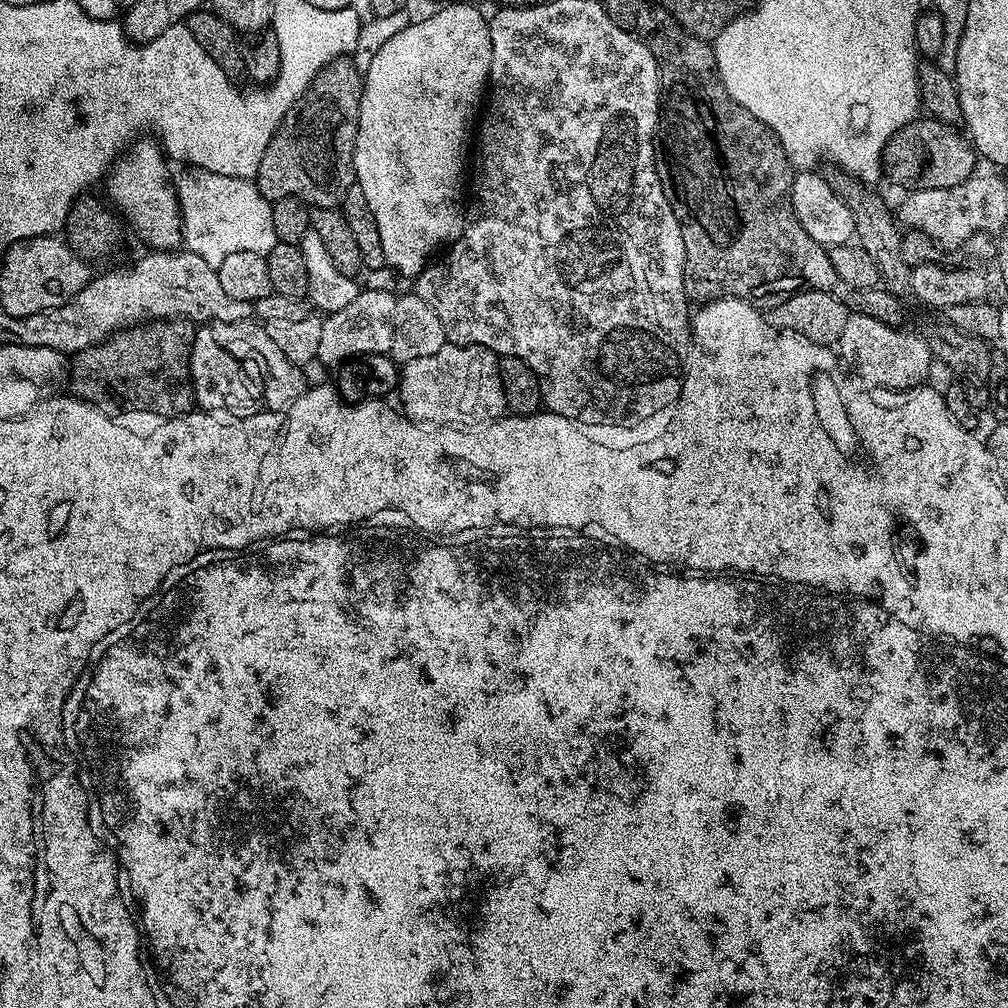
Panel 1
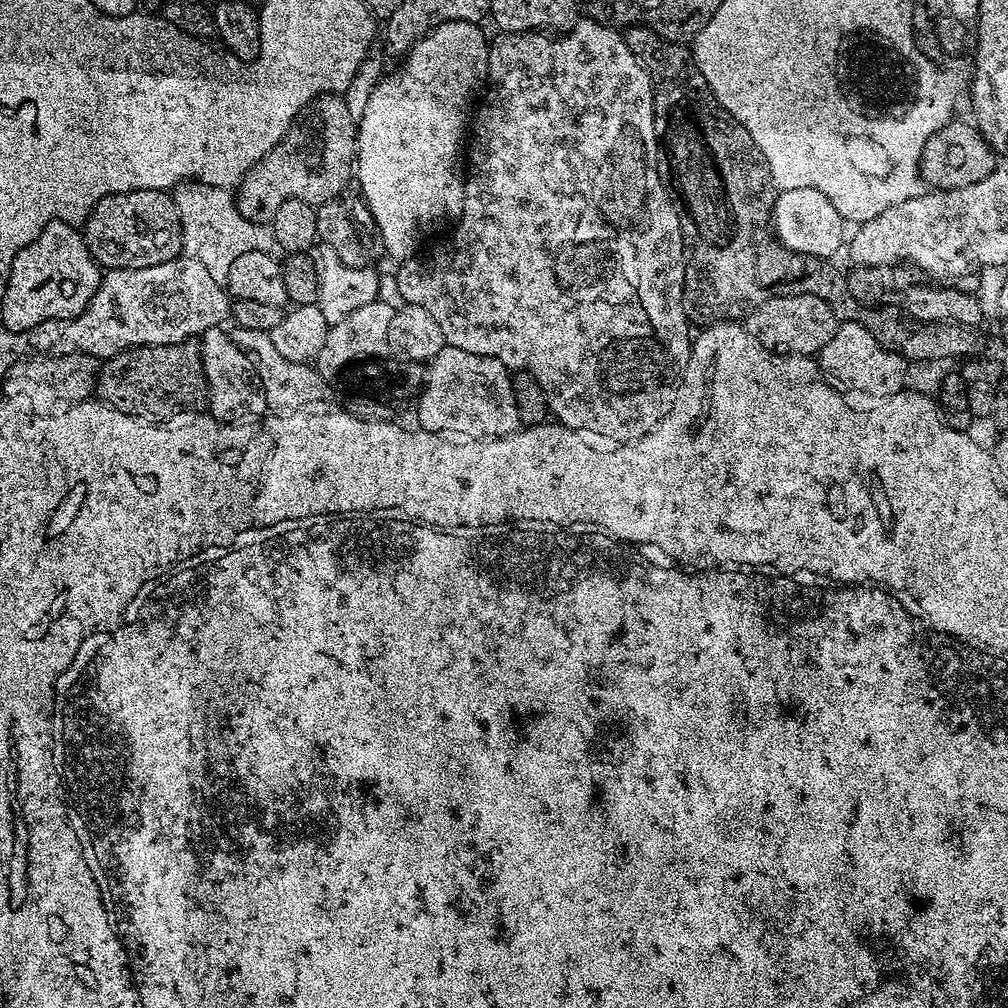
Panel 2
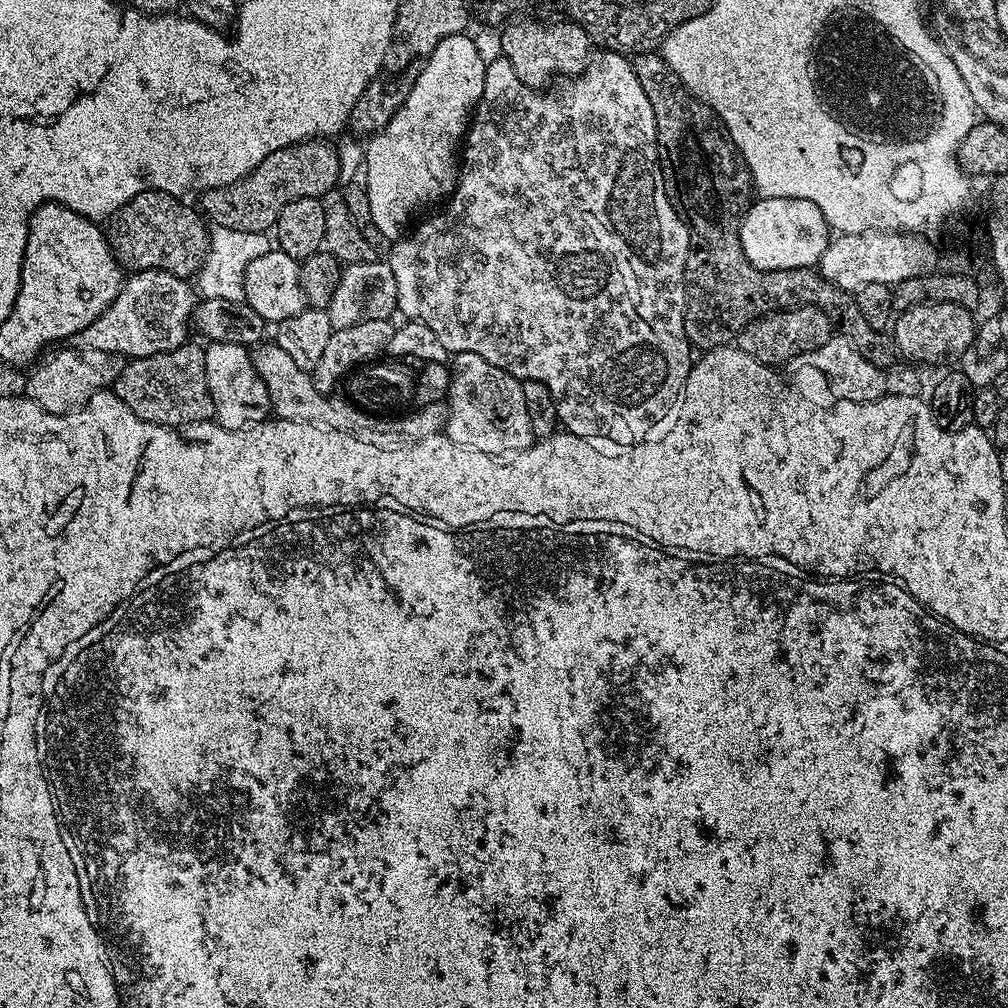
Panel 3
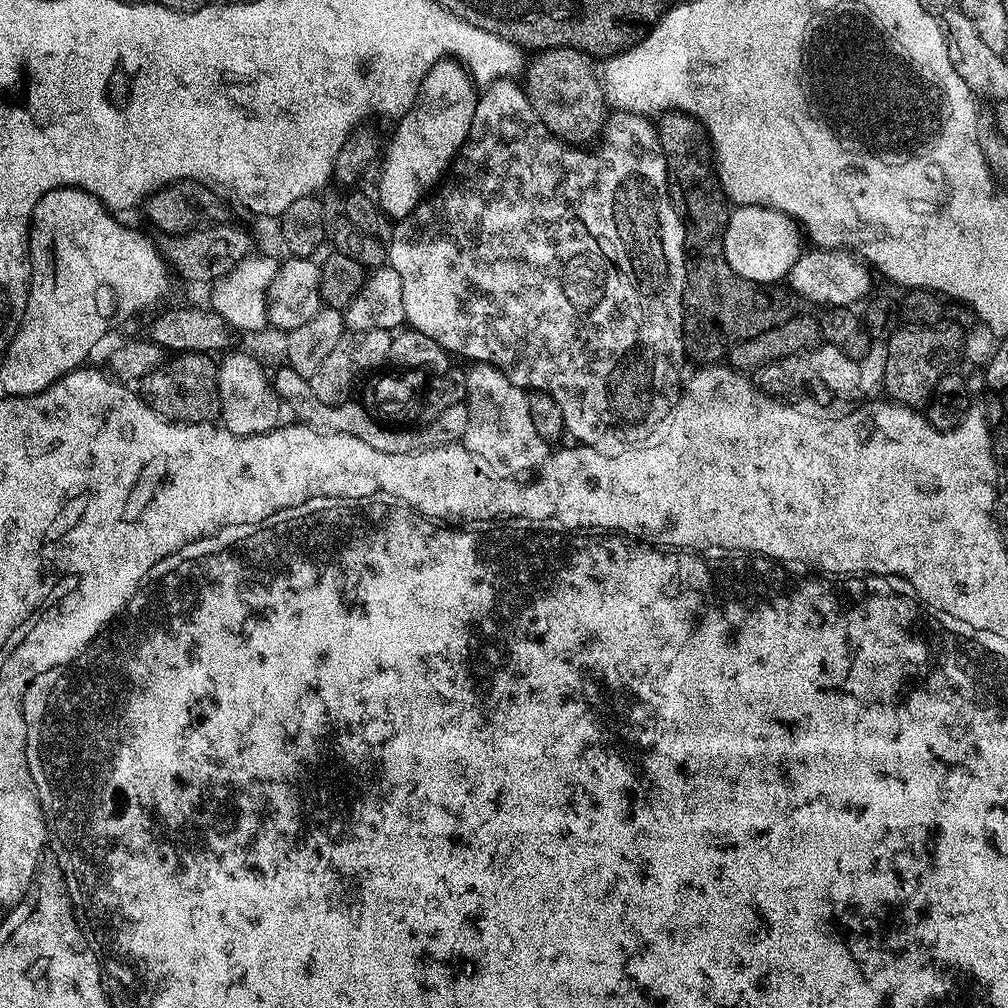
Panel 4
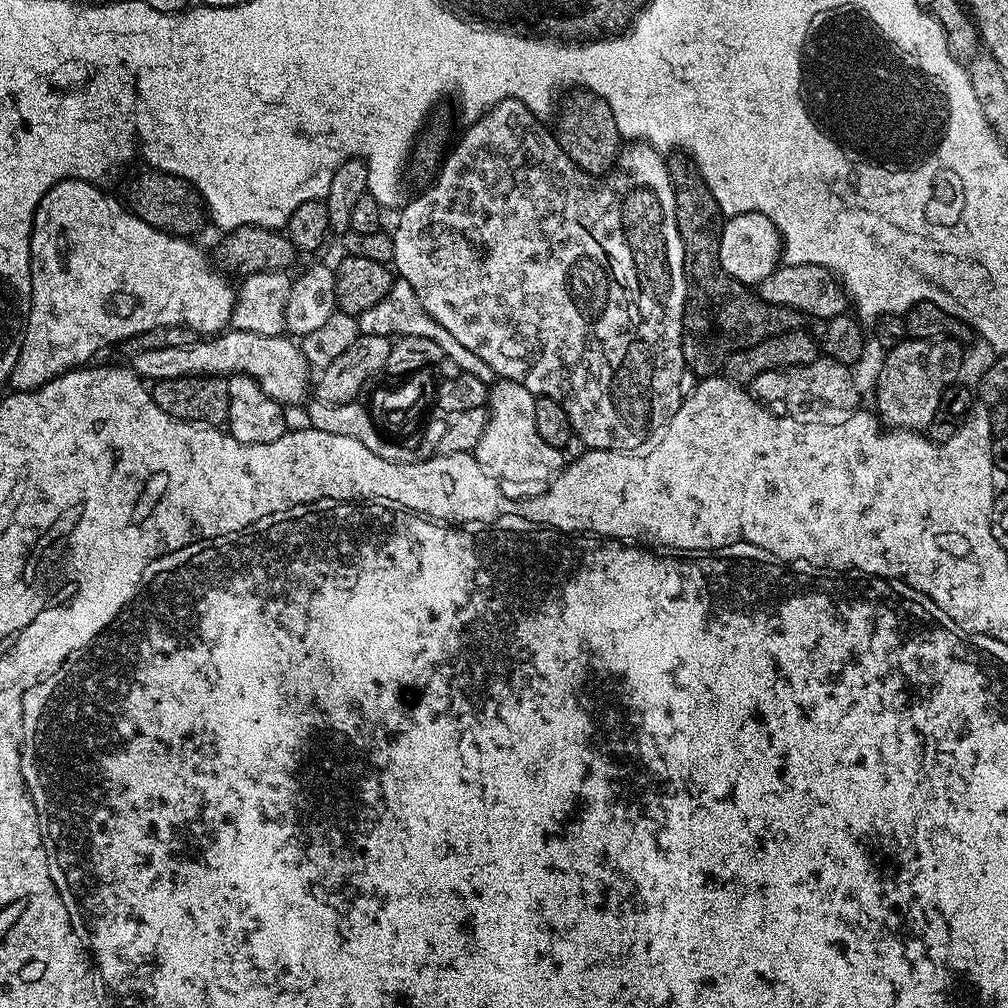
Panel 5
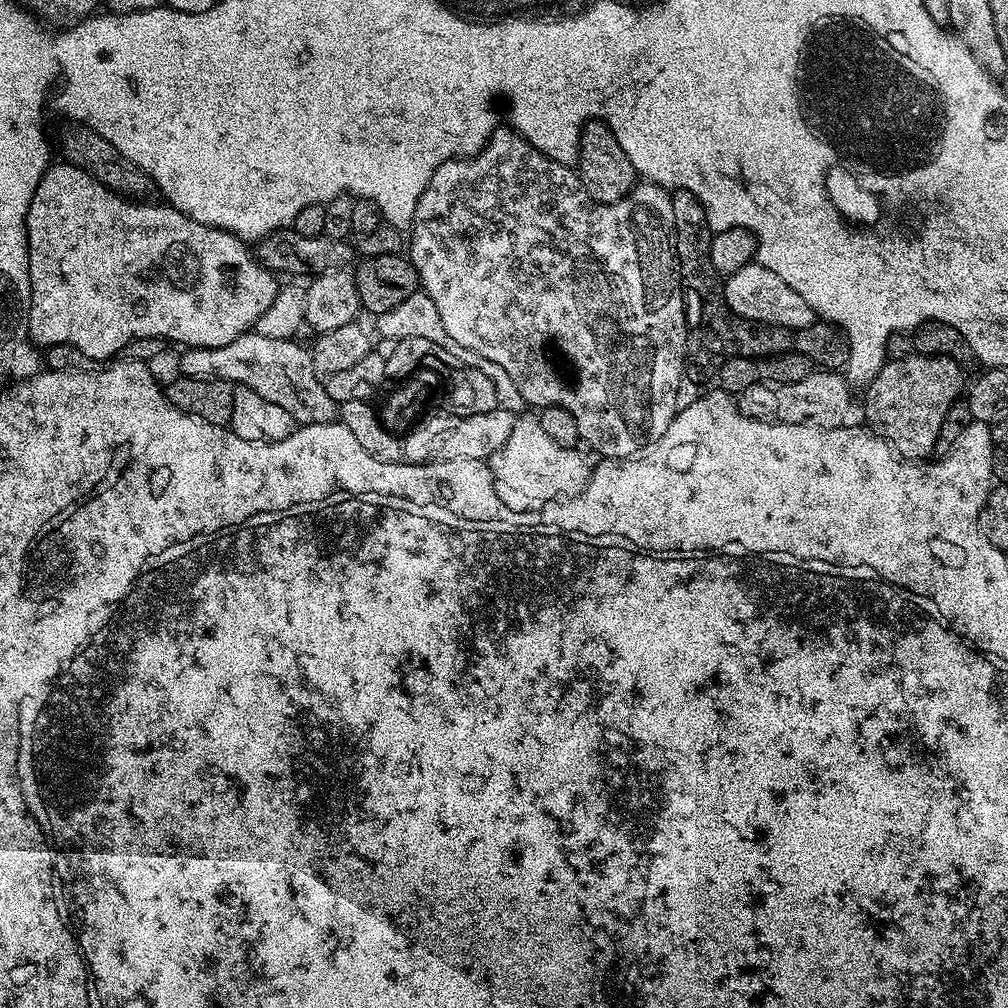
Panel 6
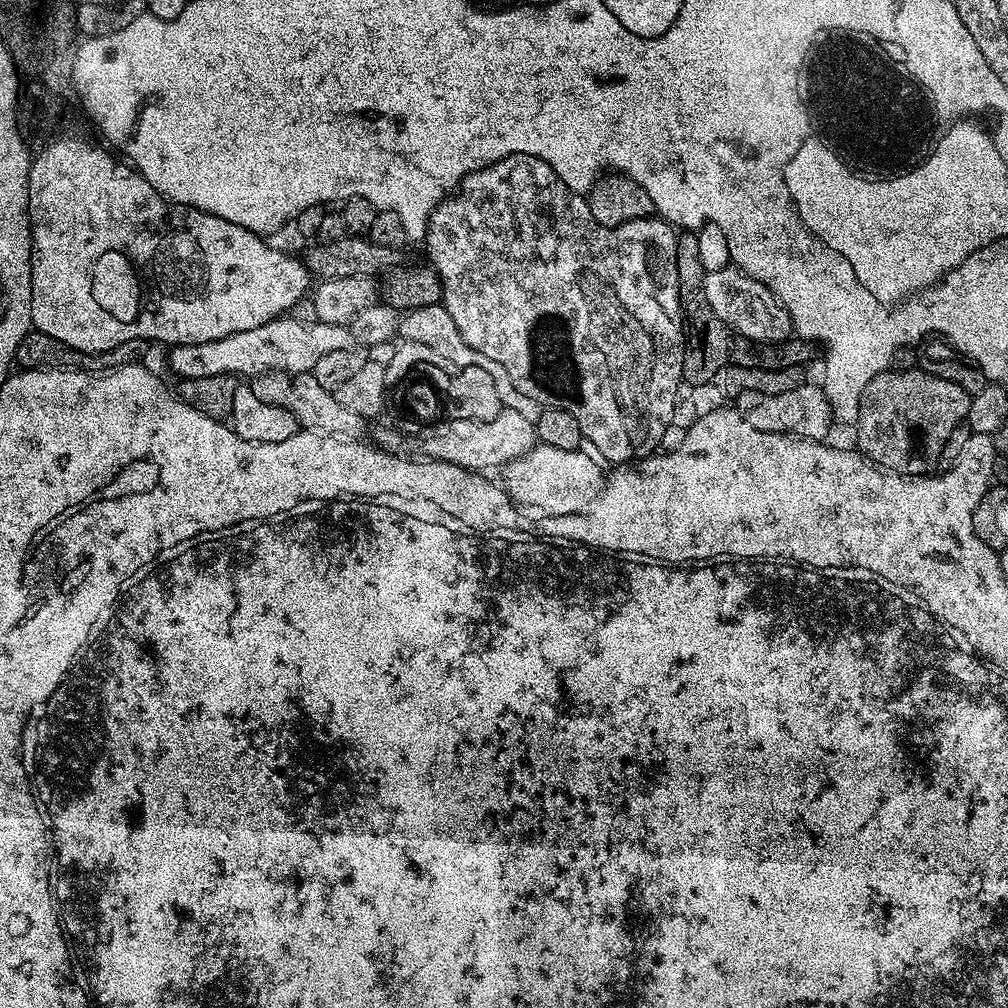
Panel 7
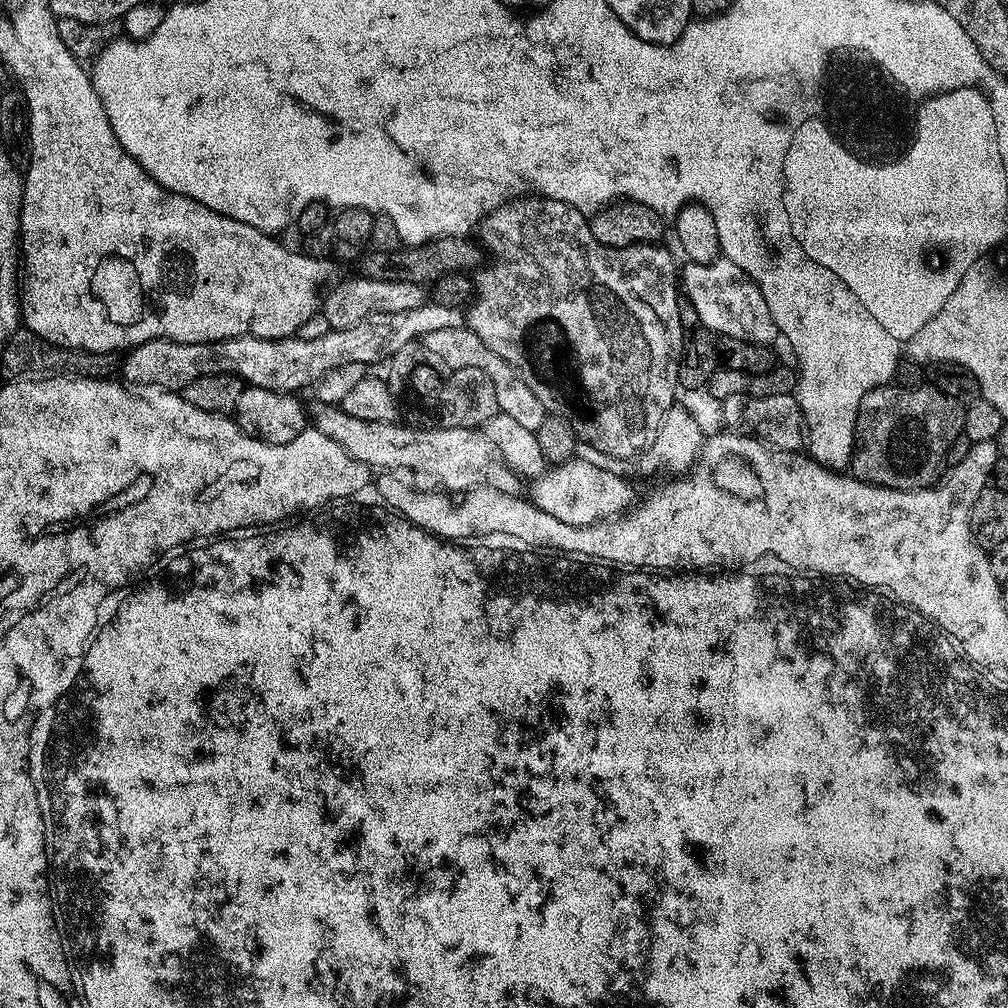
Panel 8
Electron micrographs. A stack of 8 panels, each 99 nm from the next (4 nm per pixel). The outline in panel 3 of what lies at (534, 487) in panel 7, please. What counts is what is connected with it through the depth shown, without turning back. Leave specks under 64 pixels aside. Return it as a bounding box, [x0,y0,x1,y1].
[446,352,533,458]

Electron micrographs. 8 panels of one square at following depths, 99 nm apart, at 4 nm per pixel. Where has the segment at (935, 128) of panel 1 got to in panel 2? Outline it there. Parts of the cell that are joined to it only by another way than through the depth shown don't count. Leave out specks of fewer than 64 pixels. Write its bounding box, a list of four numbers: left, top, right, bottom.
[920,118,998,192]

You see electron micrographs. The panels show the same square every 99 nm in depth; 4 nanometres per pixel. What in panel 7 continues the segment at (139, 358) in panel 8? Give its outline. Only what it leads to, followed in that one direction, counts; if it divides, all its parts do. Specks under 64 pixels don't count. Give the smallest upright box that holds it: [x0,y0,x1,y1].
[168,302,398,380]

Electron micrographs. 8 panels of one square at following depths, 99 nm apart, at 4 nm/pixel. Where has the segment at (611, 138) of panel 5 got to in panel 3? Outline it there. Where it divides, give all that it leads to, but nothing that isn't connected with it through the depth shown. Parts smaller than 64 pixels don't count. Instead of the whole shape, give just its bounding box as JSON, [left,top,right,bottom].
[501,18,587,90]

